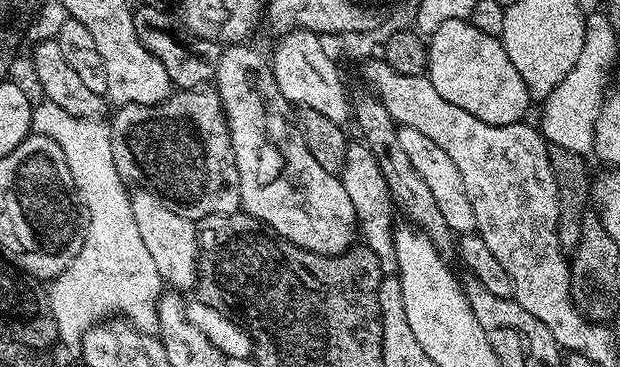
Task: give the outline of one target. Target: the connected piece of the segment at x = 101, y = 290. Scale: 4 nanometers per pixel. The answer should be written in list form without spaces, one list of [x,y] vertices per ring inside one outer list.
[[[41,99],[39,103],[32,110],[32,132],[37,136],[50,138],[58,142],[58,146],[62,146],[62,154],[66,154],[66,162],[70,166],[70,178],[74,178],[76,189],[79,190],[88,211],[88,229],[82,242],[82,250],[78,250],[74,262],[70,262],[70,266],[66,266],[66,270],[57,275],[55,292],[51,296],[52,317],[58,326],[59,343],[79,345],[80,339],[95,324],[117,314],[127,318],[141,332],[152,332],[158,322],[156,302],[162,295],[162,281],[150,250],[146,250],[146,242],[142,242],[142,234],[138,234],[138,222],[134,222],[134,210],[126,181],[120,177],[114,166],[112,129],[109,121],[104,118],[74,118],[74,114],[62,110],[62,106],[54,106],[54,102]]]

